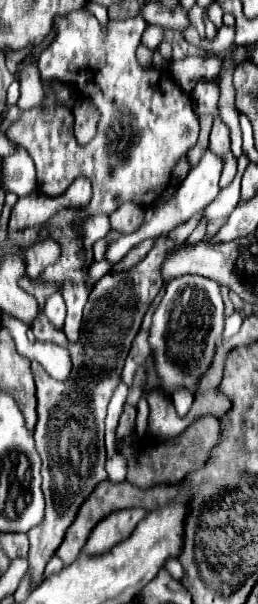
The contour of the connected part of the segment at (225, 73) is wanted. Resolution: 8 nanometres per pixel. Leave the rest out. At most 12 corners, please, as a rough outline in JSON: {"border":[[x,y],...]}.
{"border":[[230,53],[223,60],[218,108],[229,127],[232,152],[242,154],[242,133],[235,106]]}

